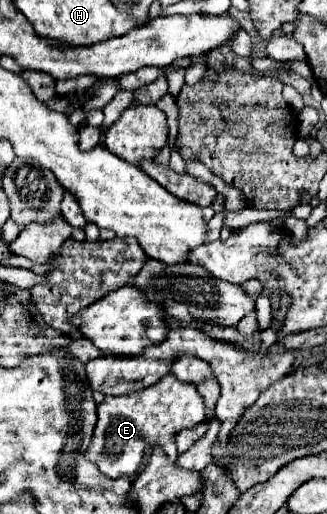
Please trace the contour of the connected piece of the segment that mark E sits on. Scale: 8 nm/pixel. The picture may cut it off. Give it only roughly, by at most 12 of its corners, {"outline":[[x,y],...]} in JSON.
{"outline":[[167,374],[97,406],[87,460],[137,474],[157,446],[205,422],[193,384]]}

